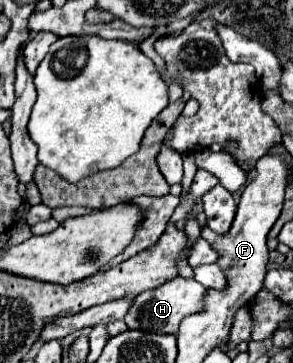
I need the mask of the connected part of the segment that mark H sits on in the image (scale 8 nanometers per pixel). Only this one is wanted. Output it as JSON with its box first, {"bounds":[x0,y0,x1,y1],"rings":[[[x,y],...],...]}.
{"bounds":[126,276,206,334],"rings":[[[176,276],[174,280],[166,282],[164,286],[146,290],[136,296],[134,306],[126,314],[126,324],[132,330],[144,330],[144,332],[158,332],[158,334],[176,334],[180,322],[196,312],[204,310],[204,296],[206,288],[196,280],[186,280],[182,276]]]}

